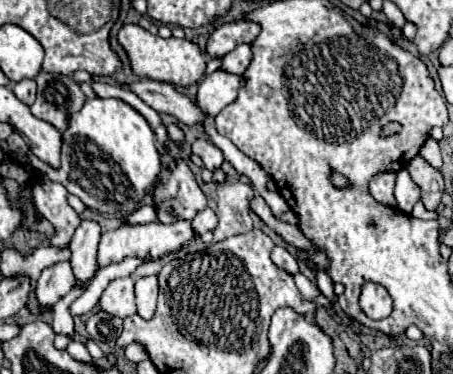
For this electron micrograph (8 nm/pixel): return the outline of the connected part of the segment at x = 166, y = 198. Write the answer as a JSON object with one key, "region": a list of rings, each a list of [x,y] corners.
{"region":[[[179,159],[171,169],[171,177],[167,179],[167,183],[159,181],[153,187],[153,195],[161,223],[193,219],[207,207],[207,199],[183,159]]]}

